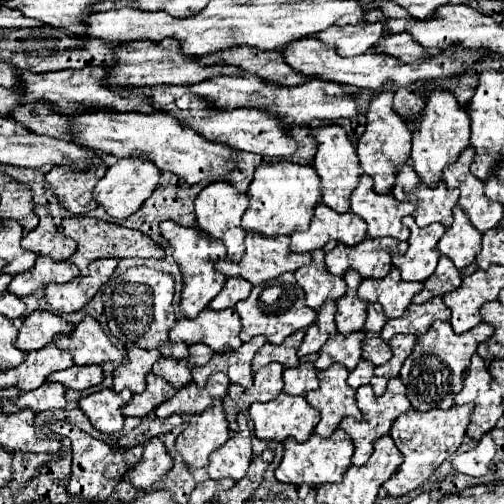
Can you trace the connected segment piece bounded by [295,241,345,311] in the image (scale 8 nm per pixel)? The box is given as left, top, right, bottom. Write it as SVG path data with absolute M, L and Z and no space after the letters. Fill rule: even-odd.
M329 241L323 249L311 253L311 265L301 267L295 271L297 283L305 291L305 301L311 309L319 309L323 301L339 301L345 295L345 281L343 277L335 277L325 267L325 253L335 249L337 241Z

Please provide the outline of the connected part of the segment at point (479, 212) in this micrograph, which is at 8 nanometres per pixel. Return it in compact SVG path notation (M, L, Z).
M467 147L463 151L463 157L459 157L459 161L443 173L443 179L449 189L457 187L461 191L459 205L463 207L471 225L477 231L485 233L485 231L497 227L499 221L503 219L503 205L487 201L487 197L483 193L483 183L469 171L473 159L475 159L475 149Z

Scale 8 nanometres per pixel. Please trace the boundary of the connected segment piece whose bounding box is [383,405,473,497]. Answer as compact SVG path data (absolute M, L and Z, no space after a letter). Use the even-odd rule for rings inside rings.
M455 405L447 411L435 409L427 413L409 409L403 417L399 417L399 421L395 421L395 425L391 427L391 437L403 455L403 463L397 467L391 479L383 483L387 495L401 497L401 495L407 495L409 491L419 489L423 483L427 483L433 477L433 473L439 469L439 465L449 455L453 455L461 445L471 413L473 413L473 405Z

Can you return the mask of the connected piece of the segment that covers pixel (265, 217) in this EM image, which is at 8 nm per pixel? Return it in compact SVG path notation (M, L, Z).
M291 161L261 163L255 169L255 177L247 191L249 209L243 215L241 227L247 233L259 233L265 237L293 235L307 229L315 207L321 199L321 181L311 165L297 165Z

